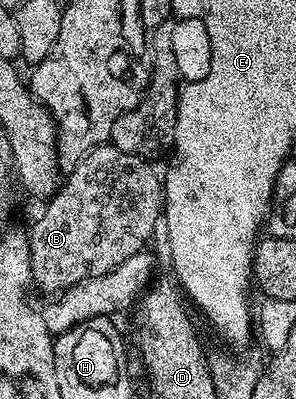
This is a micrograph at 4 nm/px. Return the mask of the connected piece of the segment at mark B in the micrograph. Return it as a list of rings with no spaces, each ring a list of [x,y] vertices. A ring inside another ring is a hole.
[[[111,143],[99,145],[94,151],[90,151],[82,158],[77,165],[63,178],[62,184],[52,194],[48,205],[40,213],[40,218],[33,223],[32,229],[28,233],[28,246],[30,247],[30,267],[32,268],[32,280],[35,288],[40,288],[46,295],[57,295],[64,289],[74,287],[76,283],[80,283],[90,276],[102,276],[107,272],[118,267],[124,260],[129,259],[136,252],[142,252],[148,245],[147,241],[151,239],[152,232],[158,229],[162,221],[162,177],[151,160],[139,157],[138,155],[126,155],[126,151],[118,151],[118,147],[114,147]]]

